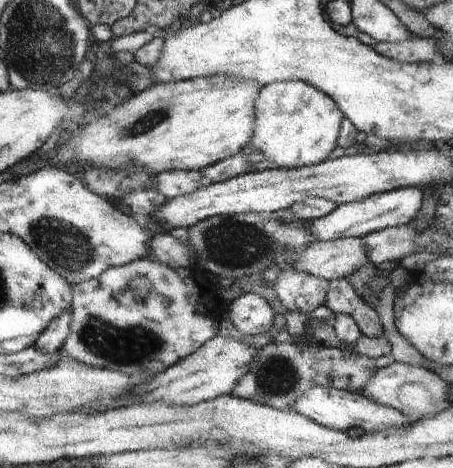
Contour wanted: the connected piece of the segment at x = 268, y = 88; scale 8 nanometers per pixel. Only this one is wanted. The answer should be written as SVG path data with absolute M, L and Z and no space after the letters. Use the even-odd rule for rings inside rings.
M300 79L272 83L261 88L255 101L254 135L246 151L260 150L276 169L321 163L336 148L344 120L337 101L322 89Z

